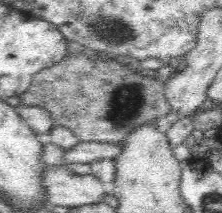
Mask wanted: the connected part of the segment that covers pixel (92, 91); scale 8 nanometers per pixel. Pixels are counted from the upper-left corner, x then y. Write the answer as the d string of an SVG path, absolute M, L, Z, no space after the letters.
M83 51L81 54L68 52L60 63L35 73L28 90L20 95L20 101L24 106L36 105L46 110L54 126L70 129L80 142L100 144L121 143L136 127L154 123L159 118L166 117L171 111L171 106L165 97L164 82L140 73L129 72L114 60L88 58Z

